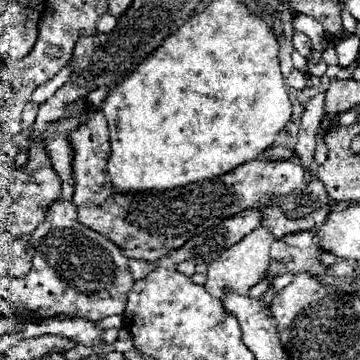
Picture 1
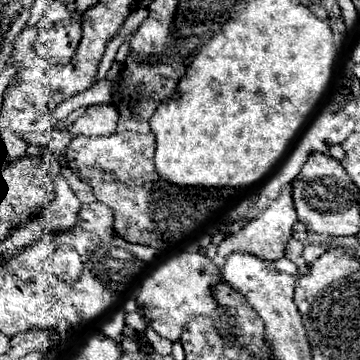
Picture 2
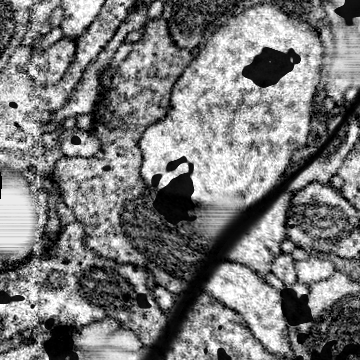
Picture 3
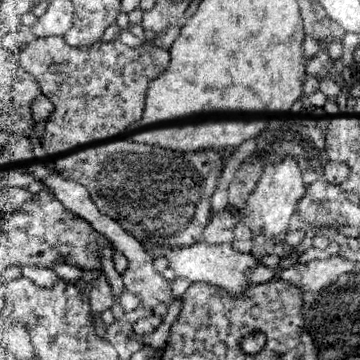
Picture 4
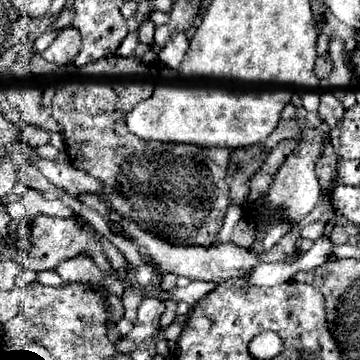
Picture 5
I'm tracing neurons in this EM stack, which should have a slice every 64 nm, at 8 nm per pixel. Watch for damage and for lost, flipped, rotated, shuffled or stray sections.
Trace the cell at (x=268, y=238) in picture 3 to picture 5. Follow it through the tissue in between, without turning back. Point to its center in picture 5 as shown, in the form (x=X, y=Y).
(x=295, y=187)

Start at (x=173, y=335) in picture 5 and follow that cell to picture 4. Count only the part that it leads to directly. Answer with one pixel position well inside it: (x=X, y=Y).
(x=146, y=326)

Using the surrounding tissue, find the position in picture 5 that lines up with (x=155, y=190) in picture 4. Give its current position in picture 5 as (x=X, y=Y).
(x=170, y=193)

